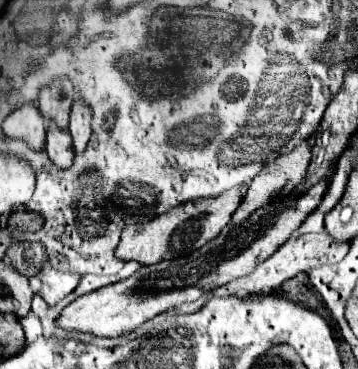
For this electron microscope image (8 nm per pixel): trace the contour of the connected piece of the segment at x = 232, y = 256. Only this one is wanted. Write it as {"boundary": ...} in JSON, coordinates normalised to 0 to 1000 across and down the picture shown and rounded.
{"boundary":[[[891,493],[846,531],[824,531],[813,542],[779,537],[723,564],[684,602],[634,618],[534,694],[455,705],[427,721],[399,721],[372,748],[327,770],[304,770],[237,802],[221,802],[170,846],[170,856],[154,867],[154,883],[176,894],[254,900],[288,916],[349,911],[355,900],[388,889],[399,873],[517,818],[539,818],[561,808],[573,791],[612,780],[679,743],[696,743],[701,726],[746,705],[791,656],[802,656],[802,645],[846,607],[846,596],[897,553],[908,515],[913,493]]]}

